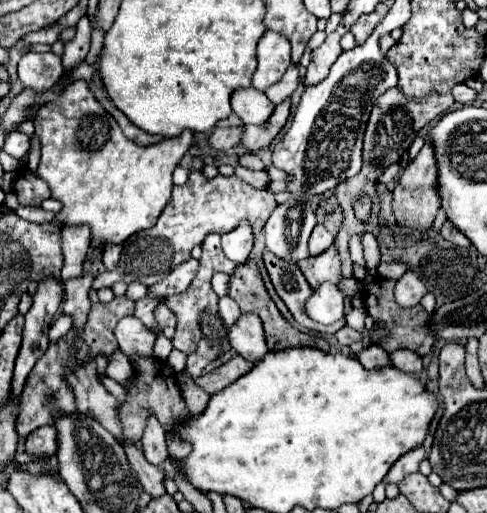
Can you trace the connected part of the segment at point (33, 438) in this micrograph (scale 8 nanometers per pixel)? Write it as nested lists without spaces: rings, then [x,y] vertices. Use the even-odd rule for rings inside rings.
[[[41,426],[27,436],[25,452],[35,458],[51,458],[57,452],[57,430],[53,426]]]

